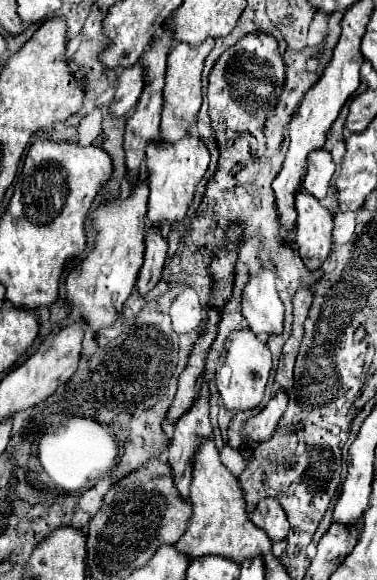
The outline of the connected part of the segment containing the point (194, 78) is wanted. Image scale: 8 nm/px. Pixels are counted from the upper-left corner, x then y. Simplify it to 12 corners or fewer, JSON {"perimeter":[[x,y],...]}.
{"perimeter":[[215,40],[167,56],[161,134],[187,136],[201,108],[201,72]]}

